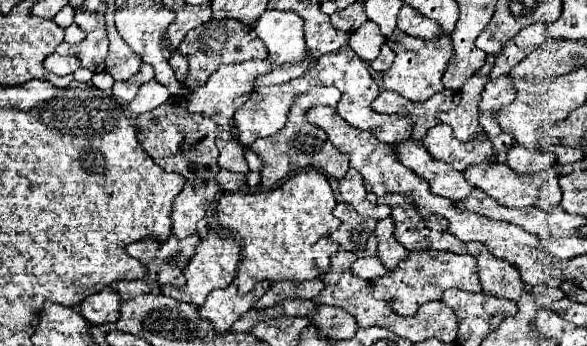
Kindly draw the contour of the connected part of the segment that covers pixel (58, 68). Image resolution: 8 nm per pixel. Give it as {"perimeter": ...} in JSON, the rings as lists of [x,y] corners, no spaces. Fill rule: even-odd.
{"perimeter":[[[50,54],[44,64],[46,64],[46,70],[52,70],[58,76],[72,74],[72,72],[76,72],[80,68],[78,58],[74,58],[74,56],[60,56],[60,54]]]}

